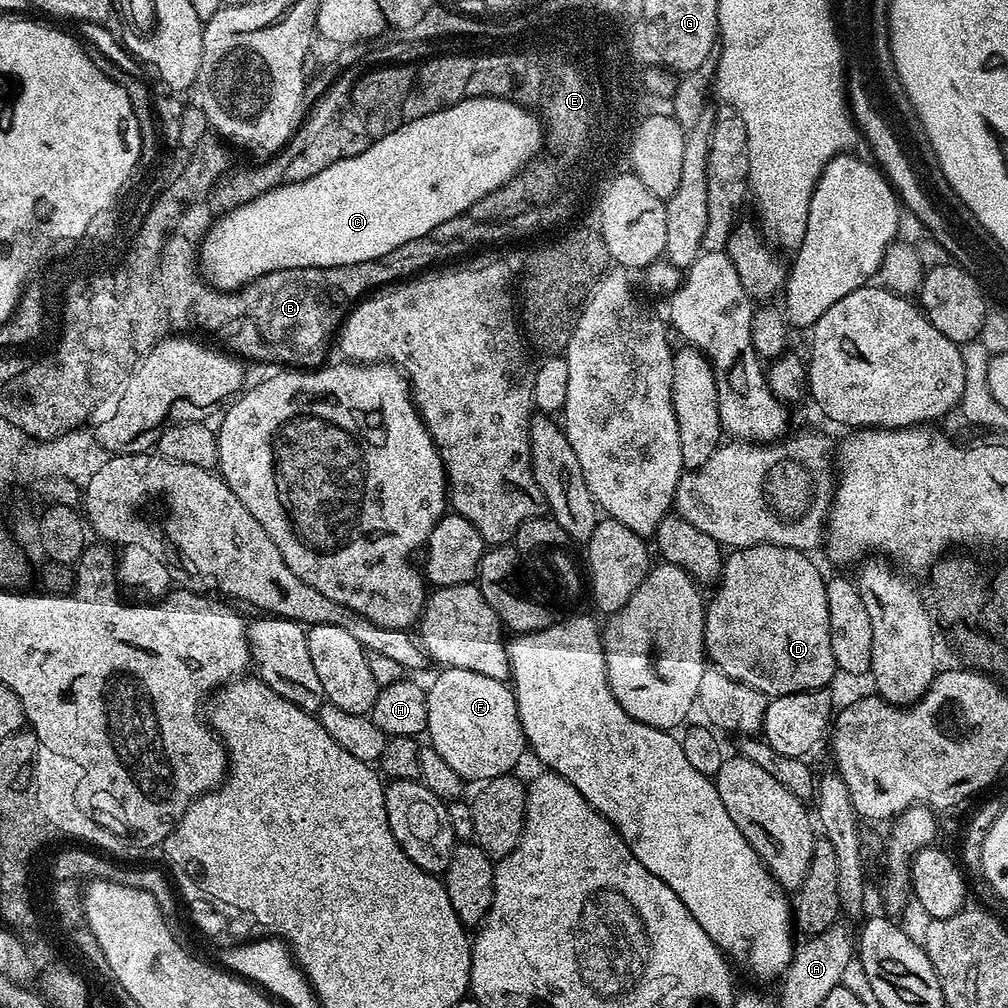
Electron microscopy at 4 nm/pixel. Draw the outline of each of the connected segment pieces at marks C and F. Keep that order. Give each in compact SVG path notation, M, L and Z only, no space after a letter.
M469 96L452 104L448 108L442 108L437 112L426 114L422 117L405 119L393 132L385 137L378 137L371 141L369 148L364 148L360 153L349 154L344 159L334 162L334 166L326 166L318 174L306 178L302 182L283 184L234 210L217 215L208 233L203 233L199 263L202 265L202 275L209 285L218 288L222 292L236 292L243 289L249 282L265 276L267 272L274 270L290 270L291 268L319 268L325 270L334 266L350 266L354 262L370 262L374 258L382 258L390 254L390 250L398 250L411 240L417 240L423 236L432 236L435 228L451 222L455 216L464 216L471 206L484 199L494 190L498 190L504 183L509 183L525 167L535 161L541 155L542 145L545 143L545 129L542 127L541 117L535 116L532 110L525 105L509 100L503 96Z
M445 667L429 683L426 688L428 694L428 730L427 743L438 754L442 754L443 760L463 778L465 782L480 780L487 782L507 776L520 759L526 756L526 741L522 722L518 718L518 706L516 694L511 683L498 678L486 678L486 674L477 674L474 670L462 670L461 668Z

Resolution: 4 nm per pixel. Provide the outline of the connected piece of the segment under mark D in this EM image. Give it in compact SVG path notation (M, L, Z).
M759 544L749 548L737 548L727 553L724 569L720 571L720 578L715 585L712 600L707 601L704 614L704 650L711 667L722 670L726 678L734 678L746 686L754 686L766 697L785 696L809 692L815 688L828 688L832 675L837 675L838 669L834 662L834 650L830 650L830 610L826 610L826 576L820 573L818 565L812 561L813 557L806 552L799 552L797 548L774 546L773 544Z

